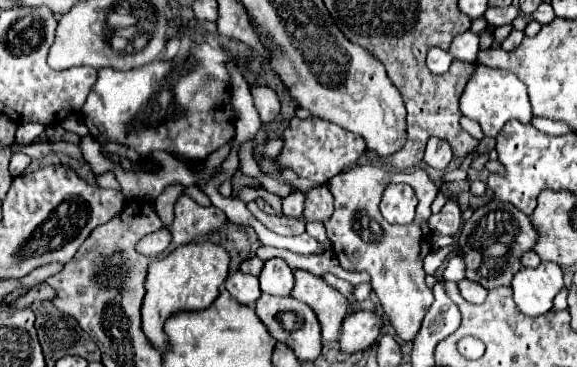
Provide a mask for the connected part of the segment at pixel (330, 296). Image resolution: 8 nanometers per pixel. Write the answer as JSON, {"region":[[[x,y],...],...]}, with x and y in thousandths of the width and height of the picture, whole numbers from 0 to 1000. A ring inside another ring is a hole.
{"region":[[[511,733],[508,744],[511,744],[511,782],[504,804],[515,820],[532,826],[546,847],[556,880],[560,924],[581,929],[588,918],[591,875],[601,853],[601,831],[605,831],[601,815],[584,787],[567,777],[556,755],[539,749],[536,738]]]}

